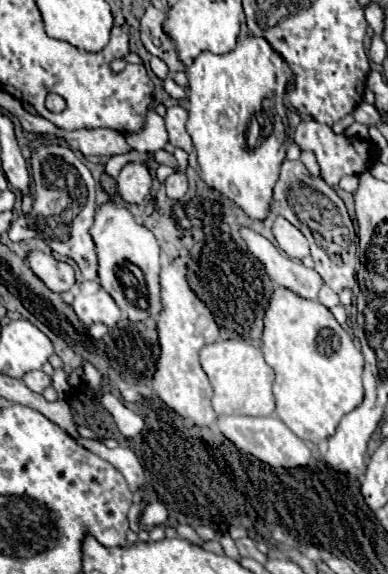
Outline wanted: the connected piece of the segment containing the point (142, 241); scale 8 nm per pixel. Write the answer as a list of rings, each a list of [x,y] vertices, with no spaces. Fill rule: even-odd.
[[[104,203],[102,207],[96,209],[96,221],[90,229],[90,235],[96,243],[96,253],[98,253],[98,277],[100,277],[100,285],[112,295],[112,299],[116,301],[116,305],[130,313],[132,321],[142,321],[148,309],[148,305],[132,305],[132,301],[126,297],[124,293],[124,287],[116,275],[116,269],[118,265],[130,261],[134,263],[142,275],[144,275],[144,283],[146,283],[146,297],[144,297],[144,303],[154,303],[154,315],[158,315],[162,311],[162,301],[160,301],[160,283],[158,283],[158,273],[160,273],[160,249],[158,249],[158,243],[154,239],[154,235],[144,227],[144,225],[138,225],[132,217],[132,213],[126,209],[126,205],[122,203]]]

